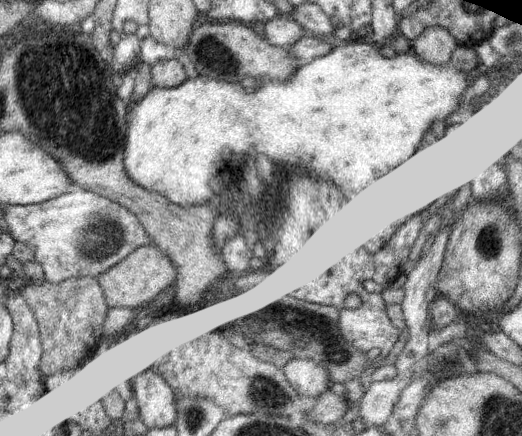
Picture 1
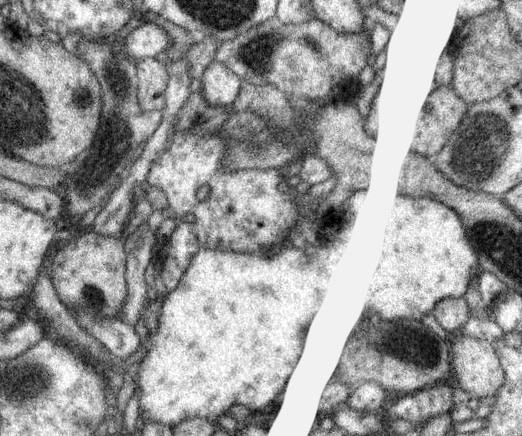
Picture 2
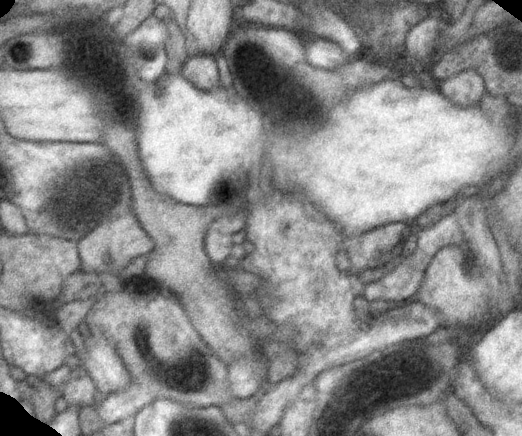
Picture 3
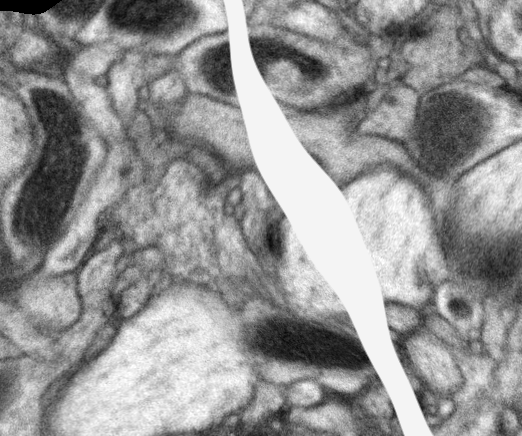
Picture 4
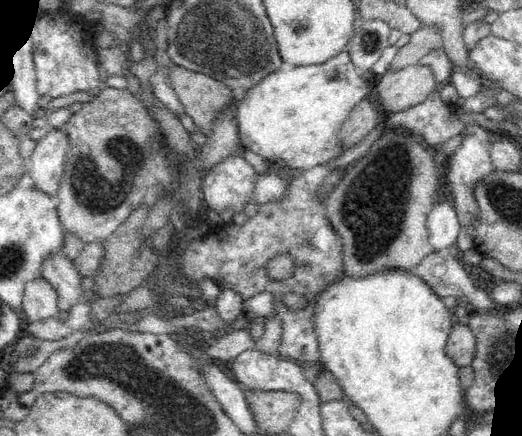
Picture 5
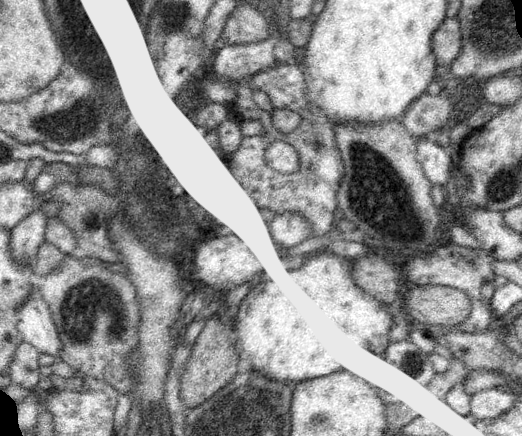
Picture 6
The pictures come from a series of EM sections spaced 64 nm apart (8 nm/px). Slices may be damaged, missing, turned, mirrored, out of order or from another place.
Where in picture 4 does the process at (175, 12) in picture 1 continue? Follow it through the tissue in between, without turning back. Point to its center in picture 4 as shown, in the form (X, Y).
(431, 358)

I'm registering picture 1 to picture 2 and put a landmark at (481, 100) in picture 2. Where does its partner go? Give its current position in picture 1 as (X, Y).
(86, 278)

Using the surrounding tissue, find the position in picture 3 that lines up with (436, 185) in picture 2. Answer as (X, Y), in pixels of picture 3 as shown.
(143, 188)

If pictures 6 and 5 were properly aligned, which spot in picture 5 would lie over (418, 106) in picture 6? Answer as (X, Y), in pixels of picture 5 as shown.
(433, 290)

